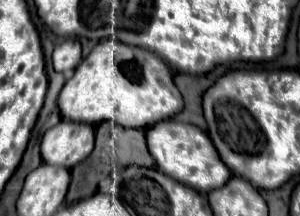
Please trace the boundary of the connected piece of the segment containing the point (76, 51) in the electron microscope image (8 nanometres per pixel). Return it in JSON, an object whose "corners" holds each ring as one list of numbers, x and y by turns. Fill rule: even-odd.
{"corners":[[70,37,64,43,60,43,54,49,54,55,52,55,54,69,58,73,64,73,64,75,72,75,72,71,80,63,80,59,82,59,82,45,80,45,80,41,76,37]]}

